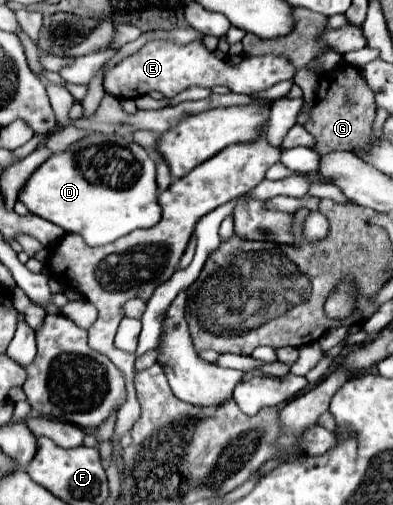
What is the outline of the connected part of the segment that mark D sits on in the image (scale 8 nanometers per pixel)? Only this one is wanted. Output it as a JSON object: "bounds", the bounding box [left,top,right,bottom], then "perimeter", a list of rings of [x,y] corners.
{"bounds":[20,133,162,247],"perimeter":[[[94,133],[86,139],[74,143],[70,151],[52,155],[24,185],[20,191],[20,201],[30,209],[30,213],[52,221],[66,233],[78,233],[92,247],[112,243],[134,229],[152,227],[160,221],[162,209],[158,205],[158,185],[156,185],[156,163],[148,151],[140,145],[118,135]]]}

